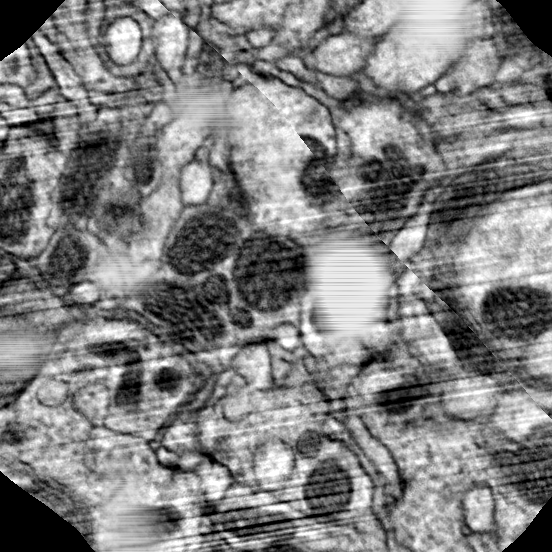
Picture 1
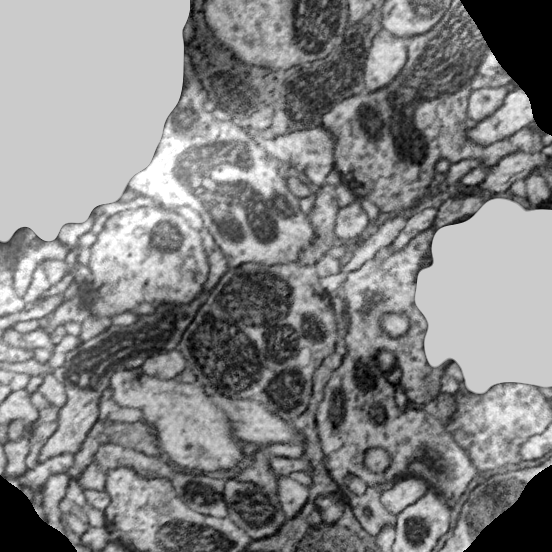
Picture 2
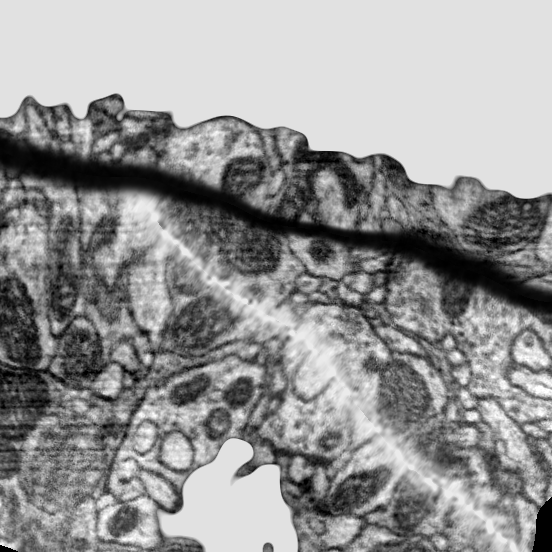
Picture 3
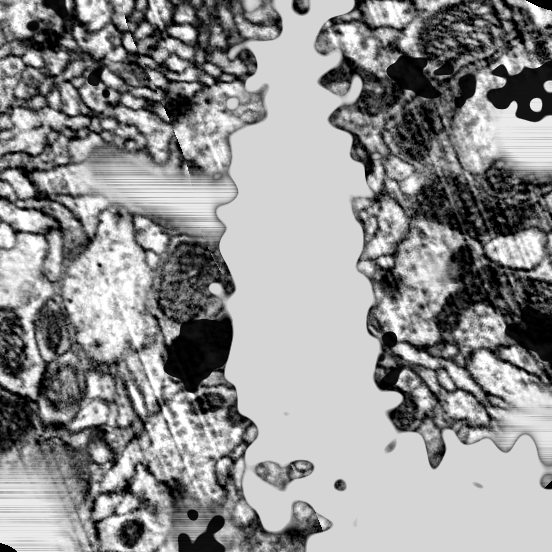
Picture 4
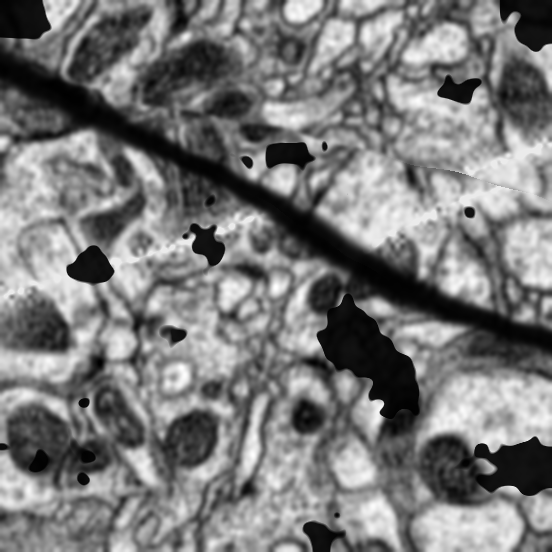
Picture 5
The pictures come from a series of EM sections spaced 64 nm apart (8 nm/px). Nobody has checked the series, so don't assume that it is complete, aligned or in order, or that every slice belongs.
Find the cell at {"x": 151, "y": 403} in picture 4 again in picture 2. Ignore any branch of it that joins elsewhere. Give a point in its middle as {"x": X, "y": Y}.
{"x": 254, "y": 422}

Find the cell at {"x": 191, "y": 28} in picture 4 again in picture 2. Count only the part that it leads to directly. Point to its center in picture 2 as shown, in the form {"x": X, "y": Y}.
{"x": 29, "y": 256}

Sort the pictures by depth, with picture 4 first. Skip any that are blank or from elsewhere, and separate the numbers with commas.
4, 2, 3, 1, 5

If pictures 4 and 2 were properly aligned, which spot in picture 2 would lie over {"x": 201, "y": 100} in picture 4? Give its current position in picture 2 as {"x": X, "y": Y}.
{"x": 104, "y": 264}

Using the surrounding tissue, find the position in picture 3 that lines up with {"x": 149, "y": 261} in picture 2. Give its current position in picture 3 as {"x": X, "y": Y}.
{"x": 210, "y": 179}

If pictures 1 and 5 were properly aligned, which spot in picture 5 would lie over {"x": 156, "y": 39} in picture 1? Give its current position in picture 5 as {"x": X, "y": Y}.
{"x": 327, "y": 27}

